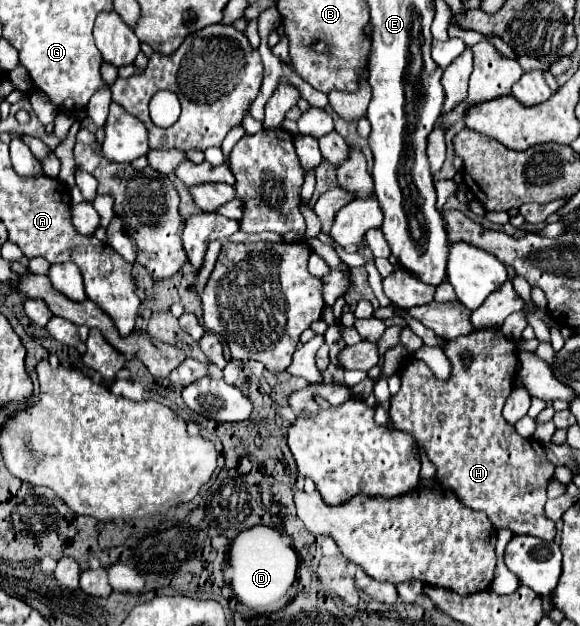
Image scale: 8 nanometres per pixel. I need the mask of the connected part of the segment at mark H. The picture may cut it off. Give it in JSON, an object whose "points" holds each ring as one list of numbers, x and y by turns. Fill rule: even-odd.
{"points":[[501,327,479,329,469,335,461,335,457,339,445,341,443,353,451,363,451,377,437,379,433,371,419,359,407,359,401,369,401,391,391,397,391,421,395,429,409,431,415,435,417,443,425,447,429,459,437,467,435,479,453,489,459,501,465,507,479,509,487,513,495,529,509,527,515,535,533,535,543,541,555,539,555,523,545,515,543,507,547,501,547,483,553,477,553,463,547,461,545,449,535,439,523,439,511,423,507,423,501,415,505,399,513,391,515,371,517,371,517,353,515,341,507,339],[461,353,471,355,469,367,463,365]]}

